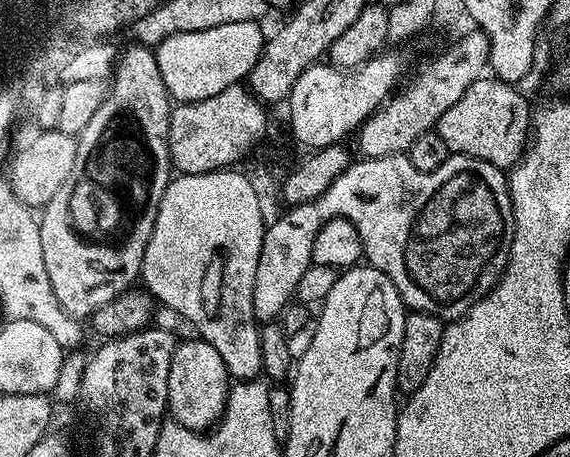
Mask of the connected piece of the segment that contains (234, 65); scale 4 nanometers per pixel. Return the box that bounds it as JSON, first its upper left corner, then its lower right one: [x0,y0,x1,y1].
[154,20,266,104]

